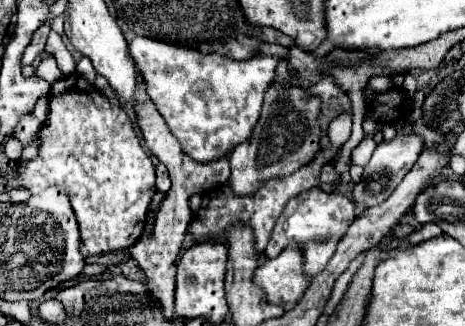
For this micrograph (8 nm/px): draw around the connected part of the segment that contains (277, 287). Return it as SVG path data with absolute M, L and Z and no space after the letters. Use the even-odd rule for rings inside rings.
M298 245L286 247L278 257L266 259L254 273L254 283L264 289L270 303L288 309L302 299L308 281L302 269L302 249Z

